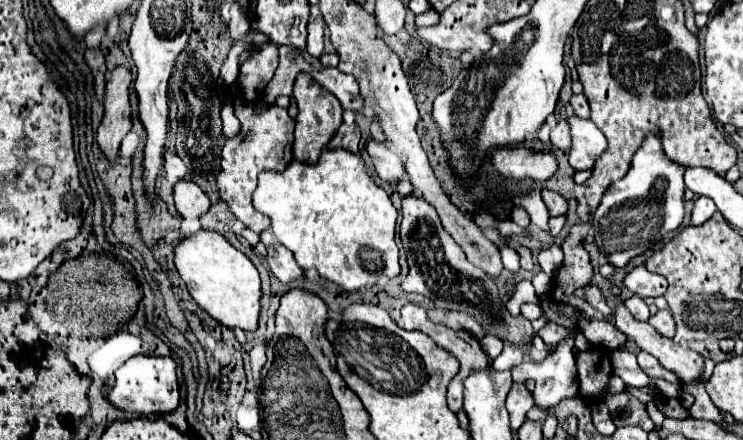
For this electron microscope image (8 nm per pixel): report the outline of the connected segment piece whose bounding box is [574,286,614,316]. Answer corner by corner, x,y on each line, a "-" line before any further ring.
586,286
586,288
576,290
574,294
578,296
578,298
584,298
588,304
592,304
592,306
594,306
598,312
602,312
604,316
612,316
614,310
606,304
606,300
604,300
600,288
596,288
596,286

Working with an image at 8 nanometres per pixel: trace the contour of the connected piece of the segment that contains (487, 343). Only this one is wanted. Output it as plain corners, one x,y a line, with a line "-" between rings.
484,336
482,340
482,350
490,356
490,358
496,358
500,352
502,352
502,342
496,338
496,336

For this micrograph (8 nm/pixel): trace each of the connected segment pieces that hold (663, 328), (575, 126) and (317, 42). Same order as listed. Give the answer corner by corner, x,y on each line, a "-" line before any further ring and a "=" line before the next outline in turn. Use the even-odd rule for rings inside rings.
658,310
654,316
648,318
648,322
650,322
660,334
664,334
666,338
672,338
672,336
674,336
674,320
672,320
672,316
670,316
668,310
=
572,116
566,122
572,136
572,146
568,152
570,166
574,170
592,170
596,158
606,150
604,134
590,120
=
316,6
310,8
310,20
308,20
308,46
306,50
312,56
320,56
324,50
324,20

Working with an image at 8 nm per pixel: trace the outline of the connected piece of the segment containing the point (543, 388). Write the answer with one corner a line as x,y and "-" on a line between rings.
564,340
550,352
542,362
526,360
520,366
512,368
514,380
532,378
536,388
532,392
534,404
550,410
560,400
572,398
578,394
578,378
574,366
574,342

